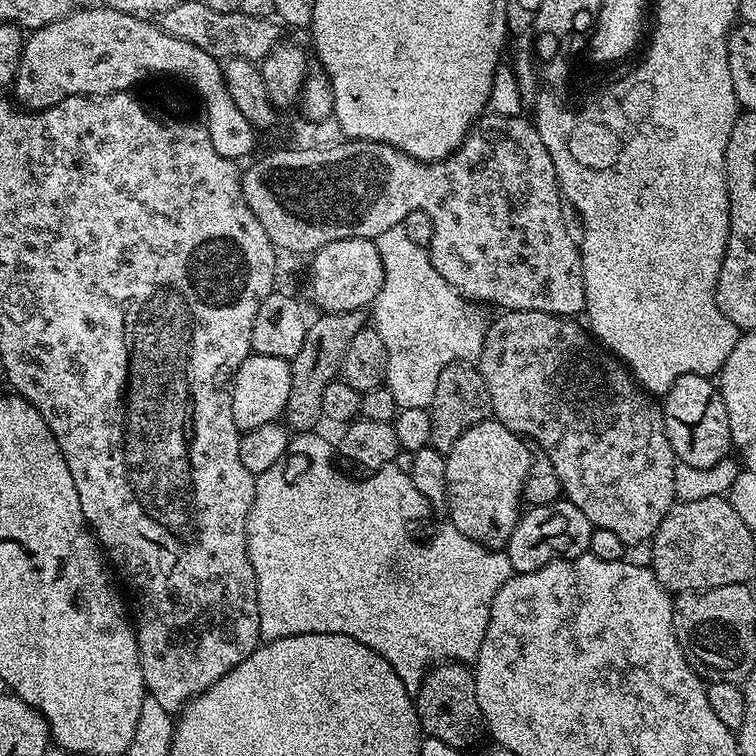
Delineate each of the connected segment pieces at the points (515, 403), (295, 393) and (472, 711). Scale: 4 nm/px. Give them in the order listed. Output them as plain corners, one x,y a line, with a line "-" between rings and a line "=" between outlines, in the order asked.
504,310
499,315
500,317
493,324
487,325
482,354
478,361
480,373
486,382
486,390
490,390
492,416
525,441
531,442
533,445
536,443
540,447
539,451
542,455
550,458
550,462
554,466
554,474
558,474
561,493
574,506
578,506
578,510
582,510
582,514
586,514
586,518
592,523
593,528
610,530
614,534
618,534
618,538
622,538
625,546
632,546
632,544
647,545
655,536
662,518
666,518
666,514
672,509
676,500
674,470
678,461
670,446
670,438
666,438
664,410
658,403
657,397
646,391
645,388
641,388
640,383
634,379
632,373
617,357
601,347
599,343
594,342
583,323
567,316
555,316
538,310
522,310
521,312
=
363,308
353,312
330,312
317,315
317,317
316,321
313,319
308,325
308,333
302,342
302,350
298,350
298,354
292,357
290,361
292,366
292,389
290,390
288,404
284,407
282,420
296,434
313,431
317,427
315,424
321,423
322,397
326,386
330,386
330,382
340,376
340,364
344,361
344,355
354,338
354,334
365,331
370,320
369,313
=
455,662
435,665
420,684
419,692
415,693
414,703
416,705
416,717
420,720
421,729
428,736
433,736
442,742
446,742
451,748
467,750
480,735
482,737
485,735
484,715
478,706
476,678
471,667

